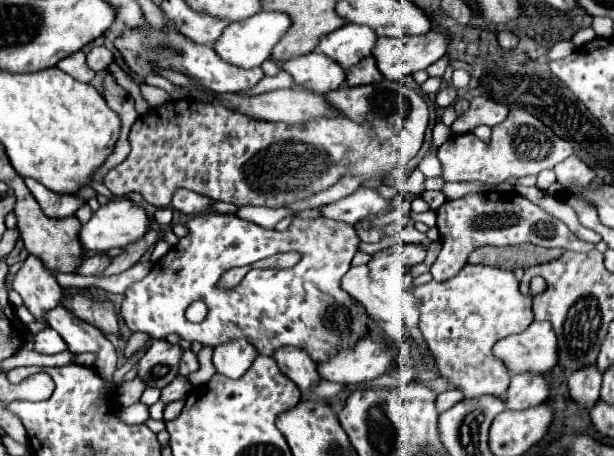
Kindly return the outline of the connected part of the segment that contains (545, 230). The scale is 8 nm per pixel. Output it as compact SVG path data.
M475 192L457 200L447 200L437 210L437 228L441 232L443 250L439 252L431 274L443 282L453 278L465 264L473 250L481 246L519 246L533 244L541 248L563 248L573 252L589 252L595 246L579 240L561 220L547 214L541 206L533 204L525 196L511 192Z

